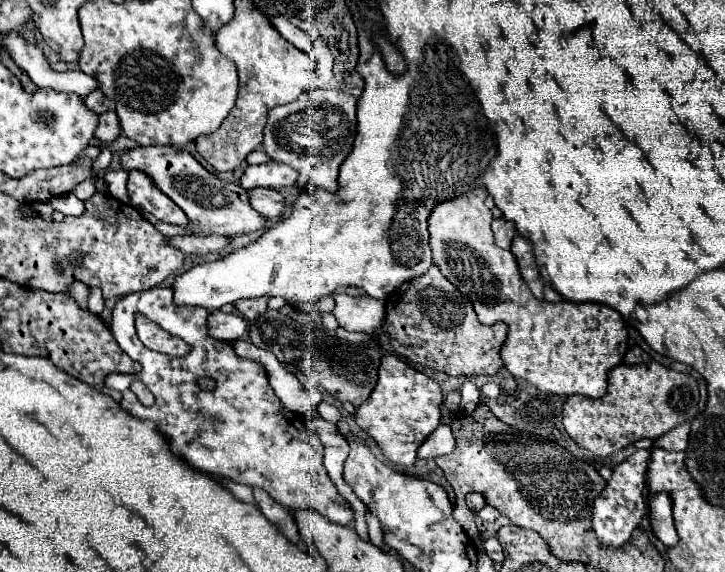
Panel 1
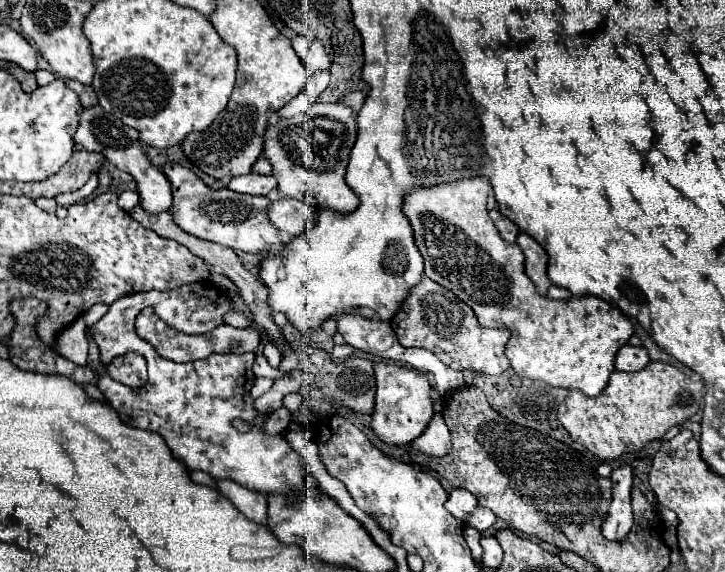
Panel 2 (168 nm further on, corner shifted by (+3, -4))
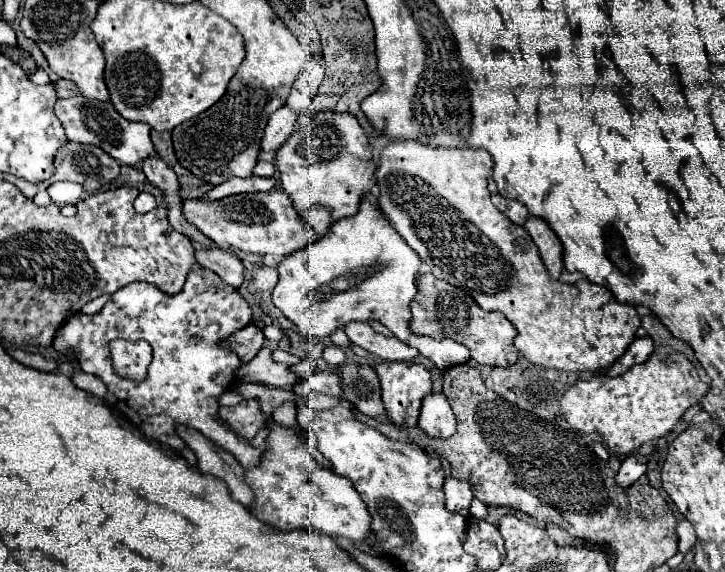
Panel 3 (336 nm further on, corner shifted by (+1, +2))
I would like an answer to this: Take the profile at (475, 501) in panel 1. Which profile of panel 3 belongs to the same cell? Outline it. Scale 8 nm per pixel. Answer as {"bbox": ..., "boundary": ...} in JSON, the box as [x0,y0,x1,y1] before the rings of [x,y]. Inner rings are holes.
{"bbox":[444,478,474,516],"boundary":[[[446,478],[444,494],[446,494],[446,508],[448,510],[462,514],[462,516],[470,514],[470,504],[472,504],[474,496],[472,496],[472,488],[466,480]]]}

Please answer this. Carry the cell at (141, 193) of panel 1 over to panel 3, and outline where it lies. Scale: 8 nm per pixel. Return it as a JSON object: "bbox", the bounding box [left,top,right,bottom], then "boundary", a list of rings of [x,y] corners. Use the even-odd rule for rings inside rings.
{"bbox":[54,96,156,166],"boundary":[[[76,96],[76,98],[68,98],[68,100],[58,100],[56,106],[54,106],[54,114],[62,122],[68,140],[100,146],[114,160],[126,162],[128,166],[136,166],[138,162],[144,162],[146,158],[150,158],[150,156],[156,154],[156,148],[154,148],[154,144],[150,140],[150,128],[148,128],[148,124],[124,120],[116,112],[116,108],[112,108],[110,102],[88,100],[84,96]]]}

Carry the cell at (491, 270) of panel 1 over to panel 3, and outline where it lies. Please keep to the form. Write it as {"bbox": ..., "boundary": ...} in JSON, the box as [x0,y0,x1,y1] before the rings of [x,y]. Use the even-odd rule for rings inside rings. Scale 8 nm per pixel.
{"bbox":[376,140,640,372],"boundary":[[[416,140],[392,142],[382,150],[380,168],[376,172],[380,188],[378,204],[406,244],[416,250],[428,250],[422,262],[430,272],[446,274],[442,270],[458,270],[458,286],[468,290],[480,308],[486,312],[502,312],[514,324],[518,330],[514,346],[528,362],[564,372],[608,372],[634,340],[640,326],[636,308],[618,302],[608,288],[596,286],[588,280],[578,280],[576,284],[550,280],[528,232],[506,220],[506,216],[490,202],[486,184],[492,177],[493,168],[492,156],[486,150],[446,150],[424,146]]]}

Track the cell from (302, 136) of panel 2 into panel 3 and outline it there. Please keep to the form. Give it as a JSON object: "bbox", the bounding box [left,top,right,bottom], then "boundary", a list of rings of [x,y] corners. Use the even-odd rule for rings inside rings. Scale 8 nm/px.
{"bbox":[274,110,378,220],"boundary":[[[320,110],[316,118],[290,134],[290,138],[276,148],[274,162],[280,172],[282,190],[292,204],[302,212],[304,208],[324,206],[332,220],[354,216],[366,194],[372,192],[378,162],[370,150],[368,136],[352,114],[334,110]],[[370,174],[370,180],[368,180]]]}

